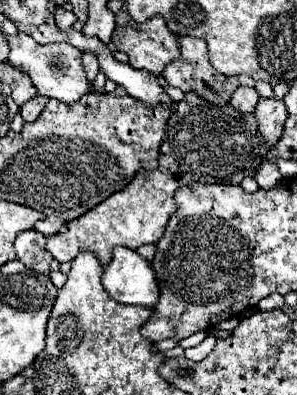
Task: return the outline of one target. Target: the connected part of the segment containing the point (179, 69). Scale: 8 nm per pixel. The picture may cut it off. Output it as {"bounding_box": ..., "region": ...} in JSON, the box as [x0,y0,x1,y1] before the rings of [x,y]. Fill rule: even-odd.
{"bounding_box":[163,36,239,106],"region":[[[183,36],[183,38],[179,38],[179,44],[181,44],[181,60],[169,64],[169,68],[165,68],[165,72],[163,72],[163,78],[167,80],[167,84],[175,86],[175,88],[181,88],[183,92],[197,92],[199,96],[209,100],[209,104],[215,104],[215,106],[227,104],[231,94],[237,90],[239,80],[219,74],[211,66],[211,62],[207,58],[207,44],[205,44],[205,40]]]}

